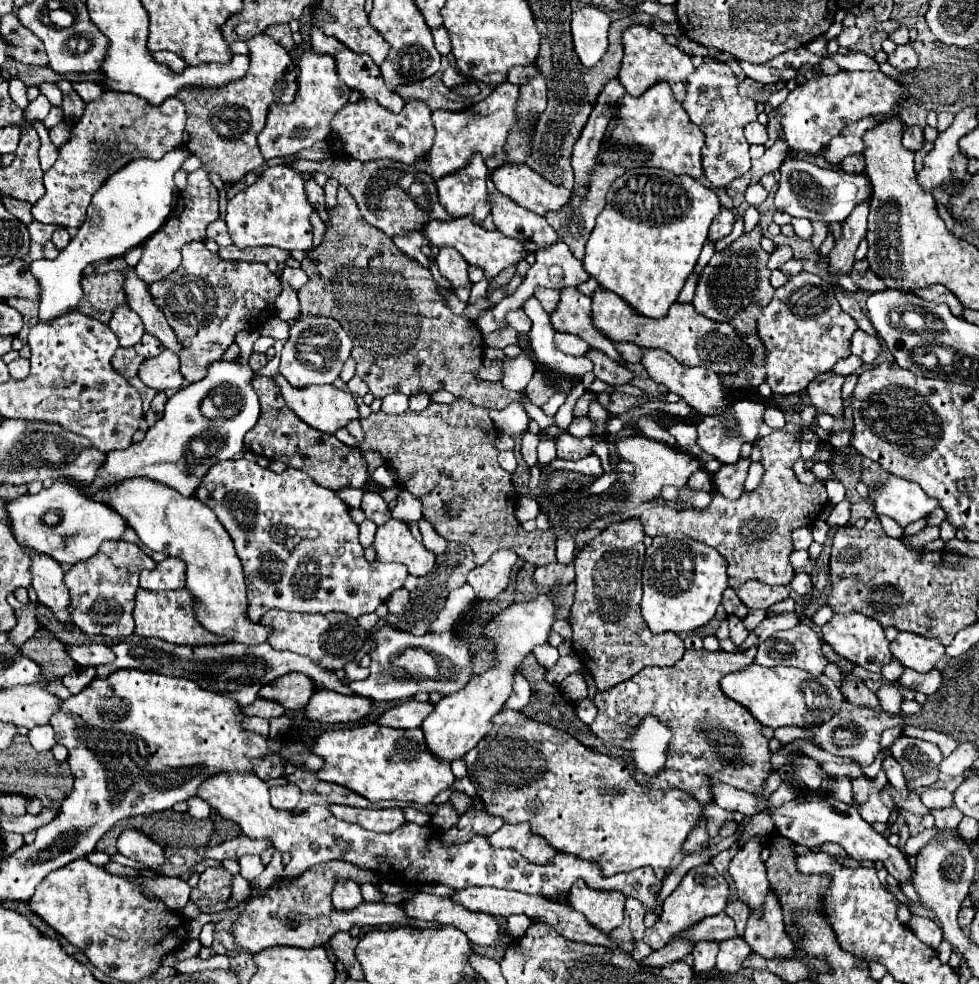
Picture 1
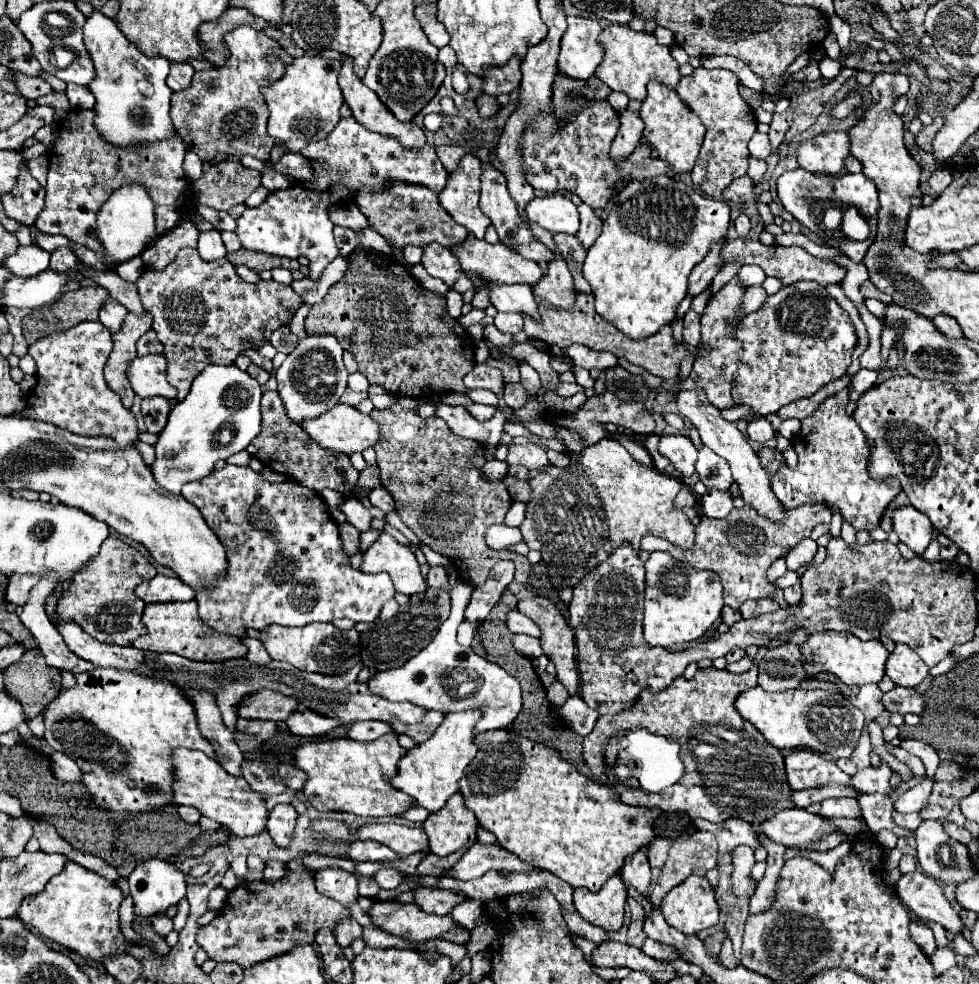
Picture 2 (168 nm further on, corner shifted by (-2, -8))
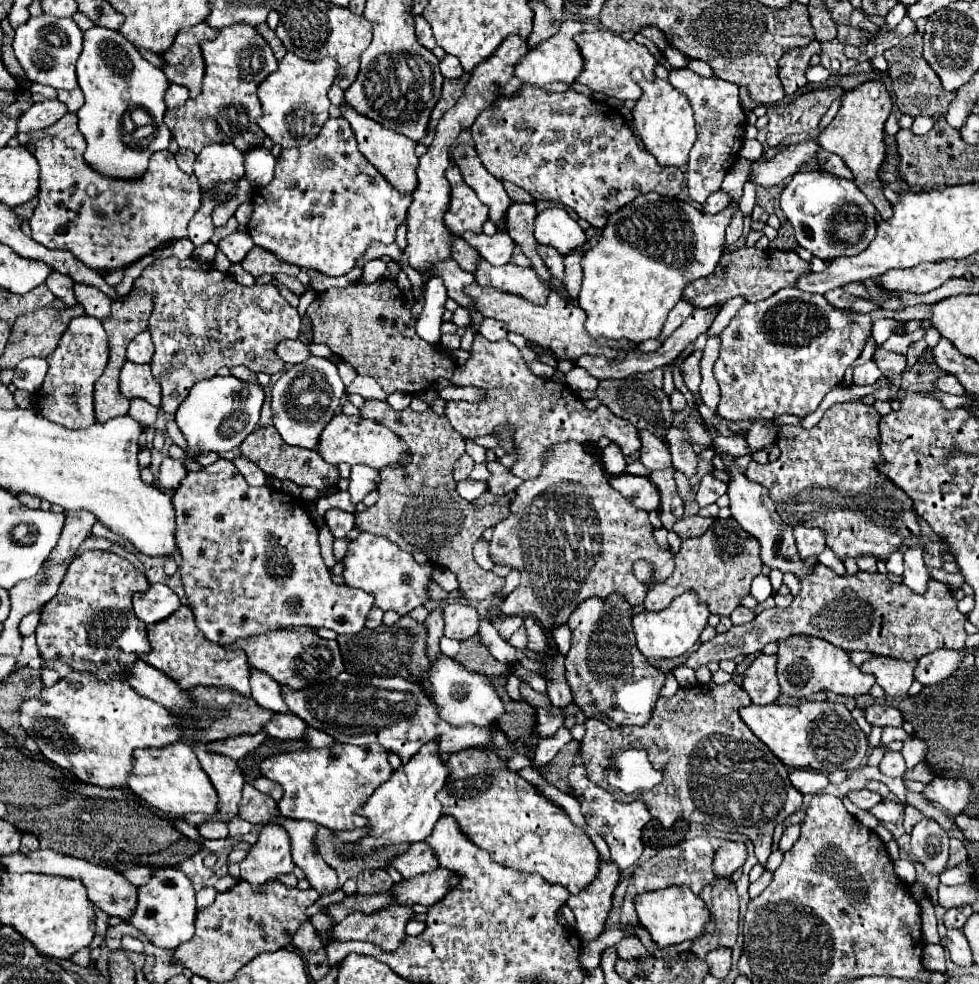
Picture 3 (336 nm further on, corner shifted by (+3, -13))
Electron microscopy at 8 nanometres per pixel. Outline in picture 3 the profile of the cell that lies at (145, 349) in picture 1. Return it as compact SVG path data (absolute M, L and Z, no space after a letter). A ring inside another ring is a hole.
M142 332L138 334L138 338L134 338L130 344L128 344L128 352L126 352L126 358L130 362L136 362L136 364L150 364L150 358L154 356L154 344L152 344L152 338L150 338L150 332Z

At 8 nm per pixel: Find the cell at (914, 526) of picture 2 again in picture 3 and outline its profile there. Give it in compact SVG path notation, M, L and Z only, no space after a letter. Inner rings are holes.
M920 544L904 548L904 584L918 594L926 592L926 582L930 578L922 554L924 554L924 546Z

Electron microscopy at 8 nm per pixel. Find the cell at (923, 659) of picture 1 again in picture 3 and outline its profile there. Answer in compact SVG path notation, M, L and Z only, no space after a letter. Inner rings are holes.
M874 656L862 664L862 672L872 672L888 696L904 696L914 682L916 662Z

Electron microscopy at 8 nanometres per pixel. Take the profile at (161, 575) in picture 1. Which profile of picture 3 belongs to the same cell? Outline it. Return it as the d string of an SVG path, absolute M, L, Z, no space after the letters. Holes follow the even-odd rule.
M150 584L146 592L134 594L134 612L146 624L164 620L180 606L180 598L166 584Z

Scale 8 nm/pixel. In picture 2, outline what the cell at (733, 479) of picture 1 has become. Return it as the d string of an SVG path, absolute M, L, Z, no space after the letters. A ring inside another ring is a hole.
M707 489L707 493L701 497L699 509L701 509L703 517L723 519L733 509L733 499L731 499L729 491L719 493L717 489Z

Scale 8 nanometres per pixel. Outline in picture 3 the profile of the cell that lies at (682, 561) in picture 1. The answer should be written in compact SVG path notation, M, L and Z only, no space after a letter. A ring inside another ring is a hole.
M688 590L686 594L678 596L672 600L672 604L666 610L660 612L650 612L644 610L634 616L634 634L636 634L636 644L638 650L646 658L674 658L686 654L694 644L700 640L700 632L708 624L710 610L706 604L698 602L698 594Z

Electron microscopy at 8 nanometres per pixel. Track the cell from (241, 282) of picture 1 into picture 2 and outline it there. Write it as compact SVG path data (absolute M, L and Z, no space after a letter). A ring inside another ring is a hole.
M191 247L181 249L181 251L177 253L175 261L169 263L163 271L145 271L145 273L135 281L135 285L137 285L137 289L139 289L141 303L143 303L145 311L149 311L149 313L153 315L153 329L155 329L159 341L161 341L163 347L165 347L163 355L165 355L165 359L167 359L167 381L177 389L177 397L175 397L177 401L183 401L183 399L185 399L185 395L189 393L189 387L191 387L191 383L193 383L193 377L199 375L199 373L203 371L203 367L207 367L207 365L211 365L211 363L215 363L215 365L231 365L231 363L235 361L235 357L237 357L241 351L259 349L261 345L265 345L275 329L279 329L279 327L283 327L283 325L289 323L289 309L299 303L299 295L297 295L289 285L281 285L281 283L277 283L277 281L273 281L273 279L269 279L269 281L259 281L259 283L245 283L245 281L235 273L233 265L231 265L225 257L223 257L223 259L215 259L215 261L203 261L203 259L199 257L197 249L191 249Z

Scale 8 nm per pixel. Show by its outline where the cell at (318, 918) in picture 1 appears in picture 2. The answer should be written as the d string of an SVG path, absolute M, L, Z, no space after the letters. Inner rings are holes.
M289 873L279 881L243 881L227 897L221 913L199 929L197 945L217 963L251 967L259 961L287 953L297 945L313 945L315 931L335 927L335 921L349 917L337 901L323 897L307 873Z

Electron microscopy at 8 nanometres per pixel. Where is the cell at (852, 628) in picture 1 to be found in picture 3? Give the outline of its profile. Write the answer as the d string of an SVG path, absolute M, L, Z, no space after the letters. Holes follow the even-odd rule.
M794 636L784 642L778 642L778 680L782 694L796 696L796 698L808 698L814 692L830 690L844 696L860 696L868 694L868 690L874 686L876 678L874 674L864 674L860 666L856 666L846 650L840 650L840 646L834 646L822 638L814 636Z

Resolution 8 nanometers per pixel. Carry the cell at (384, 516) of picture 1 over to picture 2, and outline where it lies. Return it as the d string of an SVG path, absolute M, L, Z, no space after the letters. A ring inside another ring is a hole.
M347 499L343 501L343 505L339 505L339 511L343 511L347 523L351 523L357 531L367 531L369 523L371 523L371 515L369 511L357 501L357 499Z

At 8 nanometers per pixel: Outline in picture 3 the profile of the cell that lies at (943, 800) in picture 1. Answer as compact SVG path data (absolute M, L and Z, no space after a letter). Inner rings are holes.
M884 798L880 804L876 804L876 806L870 810L870 814L874 814L880 822L898 822L898 820L902 820L902 816L904 816L904 808L906 808L904 804Z

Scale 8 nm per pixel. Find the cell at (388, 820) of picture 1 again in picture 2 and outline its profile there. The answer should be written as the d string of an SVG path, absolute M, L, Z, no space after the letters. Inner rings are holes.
M371 823L359 829L359 839L371 839L387 845L401 857L409 857L411 853L429 853L429 843L427 835L423 833L421 827L405 827L405 825L381 825L381 823Z

